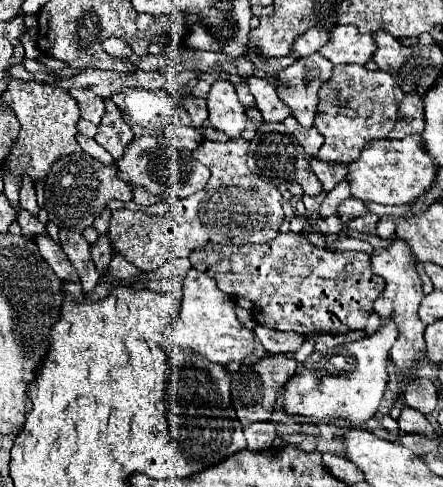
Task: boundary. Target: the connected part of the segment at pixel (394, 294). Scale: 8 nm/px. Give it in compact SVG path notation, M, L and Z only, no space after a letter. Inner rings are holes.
M395 238L391 242L391 246L387 246L387 248L381 248L381 246L373 248L373 254L371 254L371 270L385 280L385 288L377 296L373 306L375 306L375 312L381 316L381 322L383 322L383 318L387 318L391 314L395 316L399 336L391 348L391 360L395 362L395 366L401 368L403 374L411 372L411 368L415 366L413 362L423 356L421 350L425 348L425 338L423 338L425 324L417 316L417 308L423 300L423 290L421 290L421 278L417 274L415 264L417 264L417 260L415 260L409 244L405 244L405 240L401 240L401 238Z

